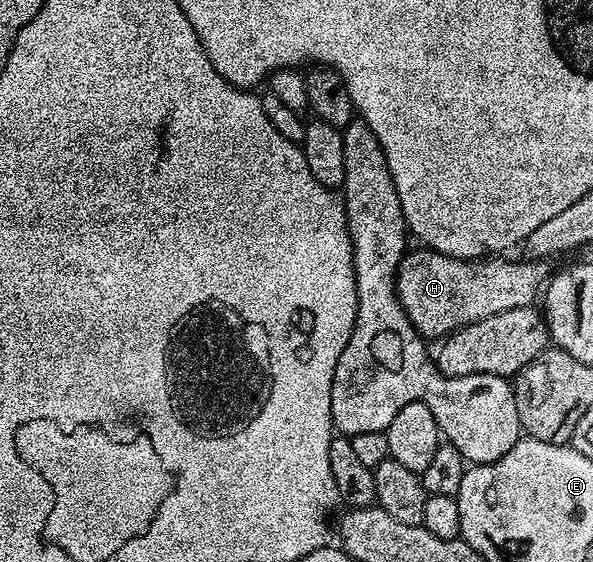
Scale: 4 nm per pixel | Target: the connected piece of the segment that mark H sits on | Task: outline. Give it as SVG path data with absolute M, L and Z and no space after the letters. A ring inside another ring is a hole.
M410 250L397 270L397 296L421 338L448 337L469 323L505 313L507 309L531 307L538 302L551 278L548 262L512 263L509 257L486 257L480 261L452 259L438 251Z

